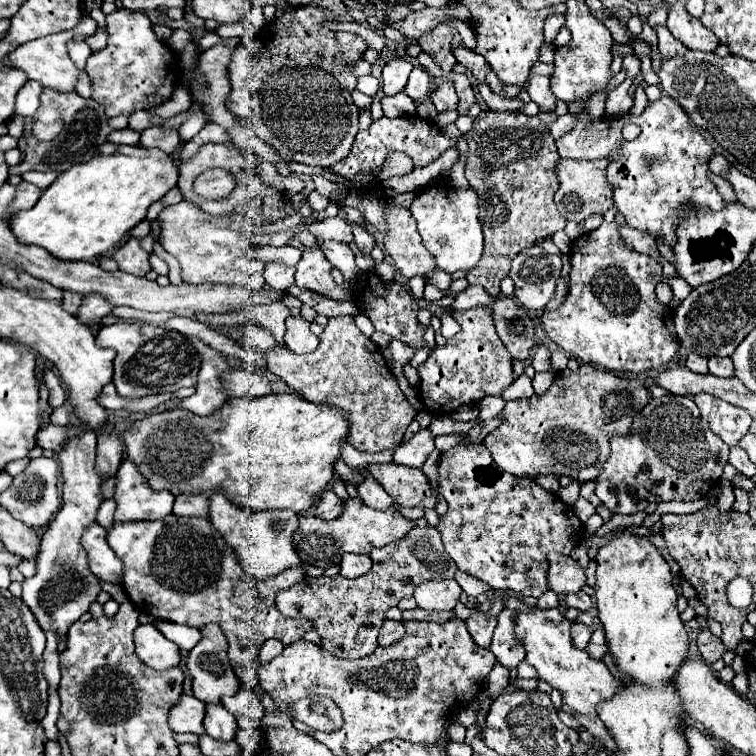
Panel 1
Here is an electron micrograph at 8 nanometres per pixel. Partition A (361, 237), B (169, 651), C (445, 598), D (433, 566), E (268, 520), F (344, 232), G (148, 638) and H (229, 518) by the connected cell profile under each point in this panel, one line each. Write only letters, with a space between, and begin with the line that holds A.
A
B G
C
D
E H
F

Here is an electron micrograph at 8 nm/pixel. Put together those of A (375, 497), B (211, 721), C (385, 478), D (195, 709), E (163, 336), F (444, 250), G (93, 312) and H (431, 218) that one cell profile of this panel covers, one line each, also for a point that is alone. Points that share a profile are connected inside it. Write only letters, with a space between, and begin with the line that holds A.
A
B
C
D
E
F H
G

